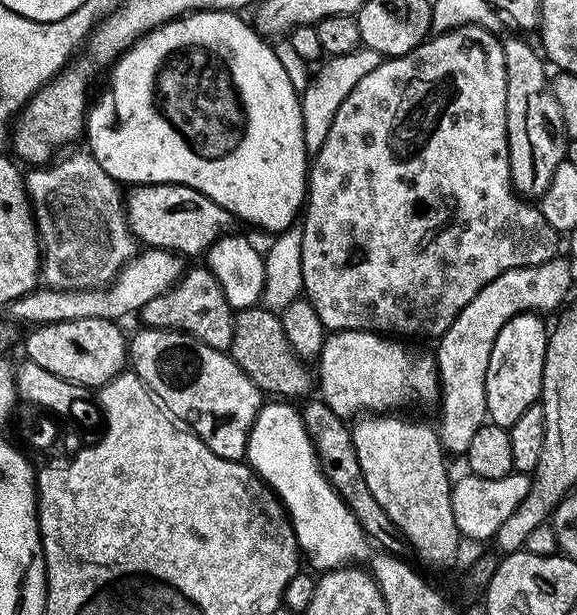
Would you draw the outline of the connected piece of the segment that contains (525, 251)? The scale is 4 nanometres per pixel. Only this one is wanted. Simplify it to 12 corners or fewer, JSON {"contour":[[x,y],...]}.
{"contour":[[499,39],[344,96],[309,163],[327,331],[437,340],[559,257],[510,183]]}

